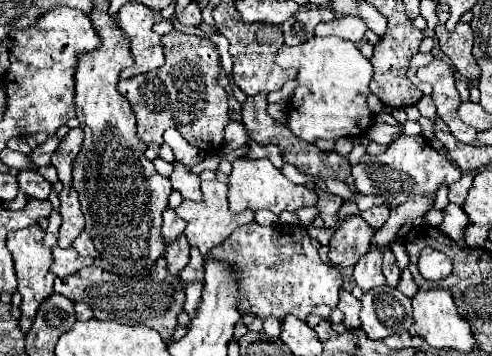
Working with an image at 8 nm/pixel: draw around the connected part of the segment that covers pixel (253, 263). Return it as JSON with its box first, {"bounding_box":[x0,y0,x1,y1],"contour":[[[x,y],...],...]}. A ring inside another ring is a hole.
{"bounding_box":[210,222,344,322],"contour":[[[250,222],[232,232],[228,240],[210,250],[210,256],[218,260],[230,260],[240,268],[240,312],[260,318],[274,316],[284,322],[286,314],[294,314],[298,320],[306,320],[308,314],[316,314],[324,320],[330,318],[338,306],[338,294],[344,276],[338,268],[326,266],[318,256],[320,242],[310,238],[302,226],[260,226]]]}

